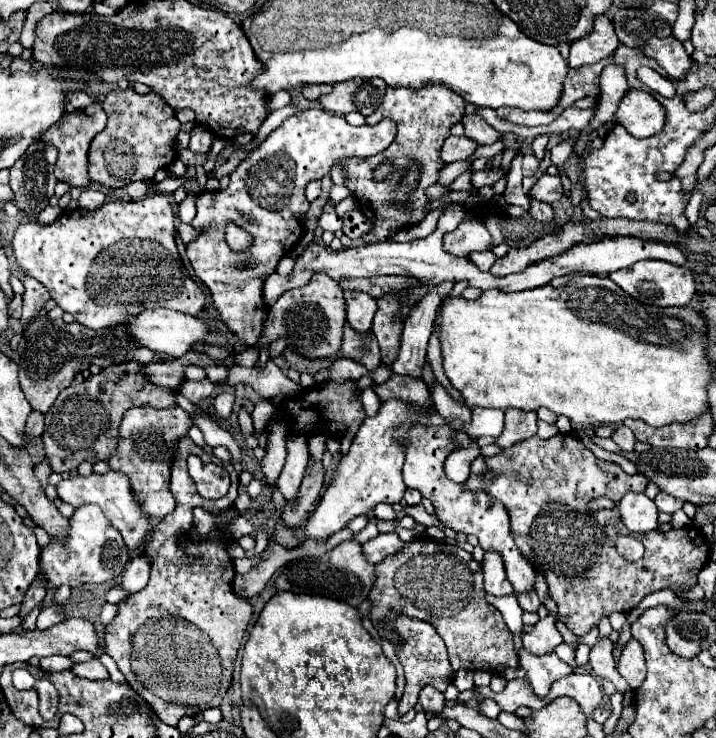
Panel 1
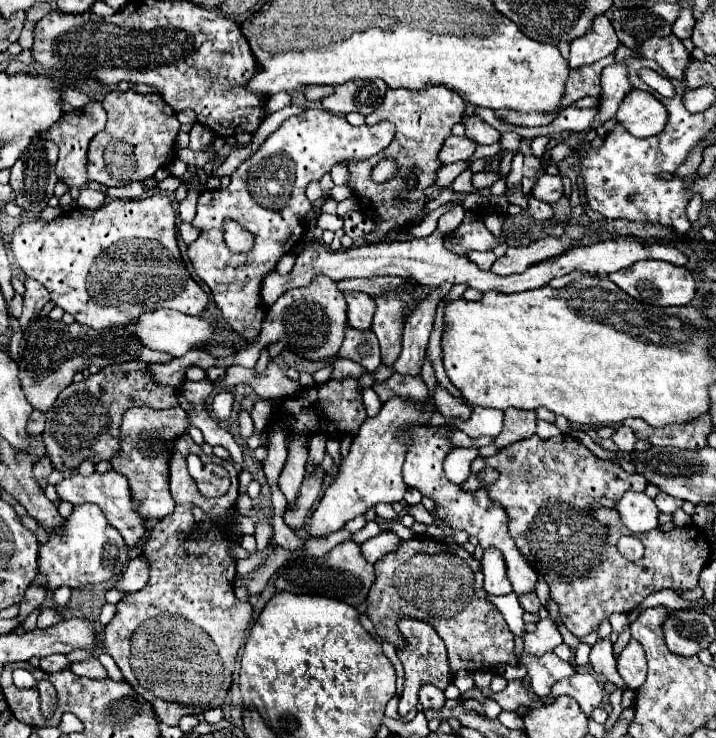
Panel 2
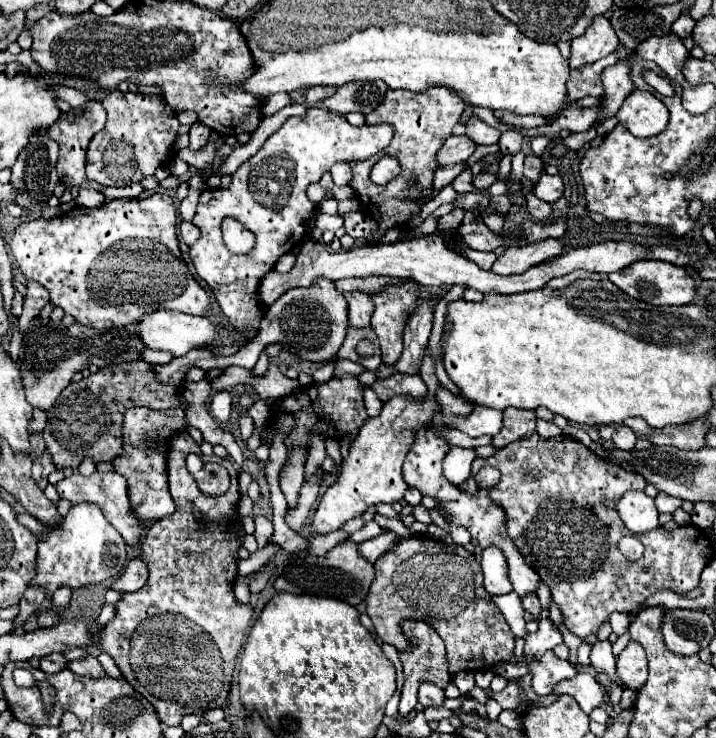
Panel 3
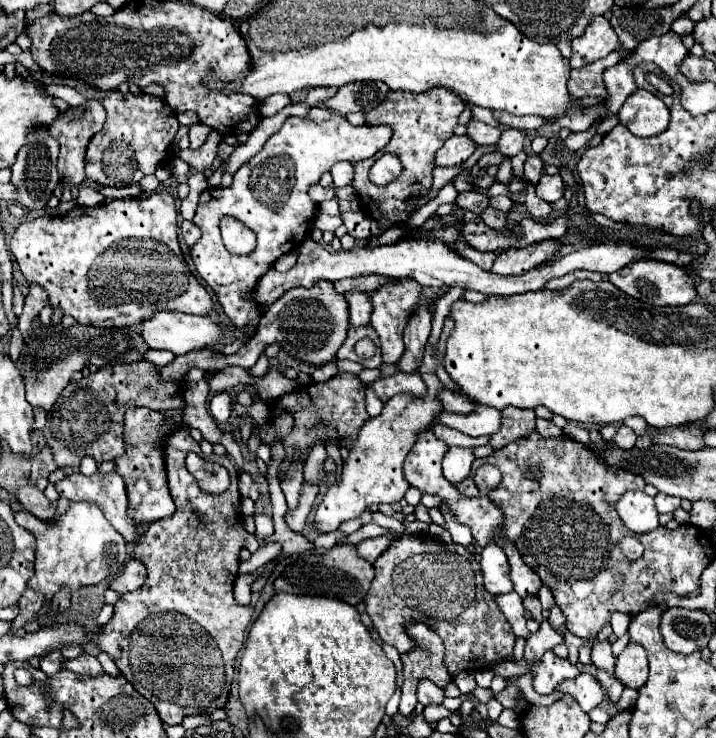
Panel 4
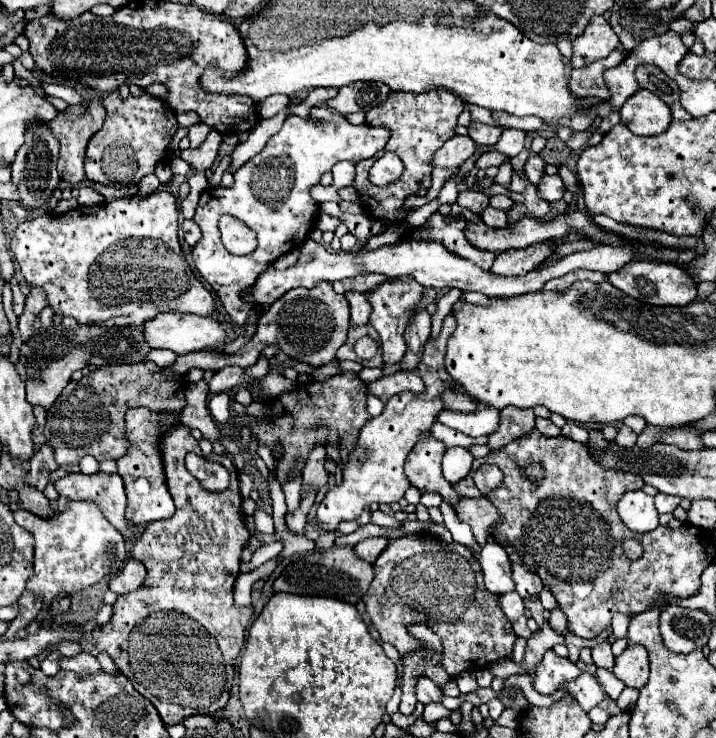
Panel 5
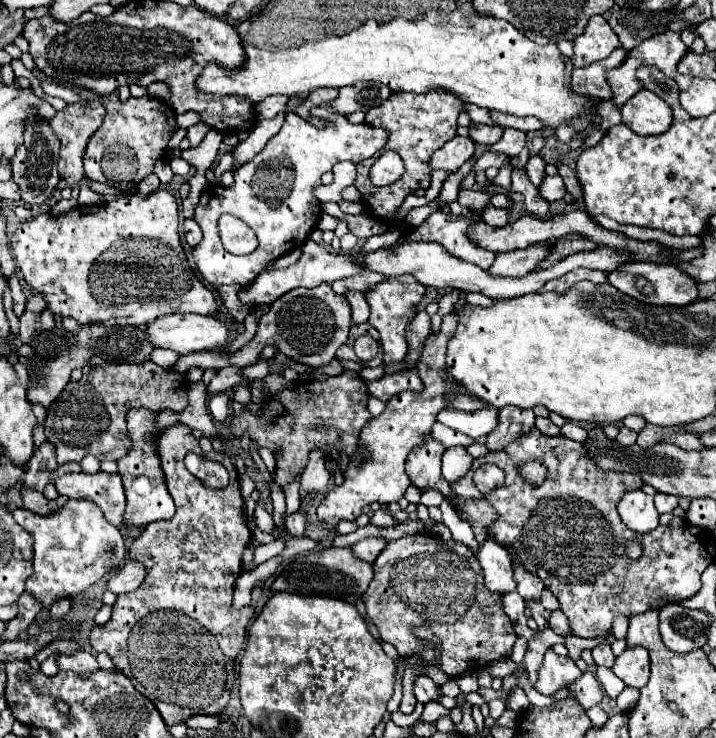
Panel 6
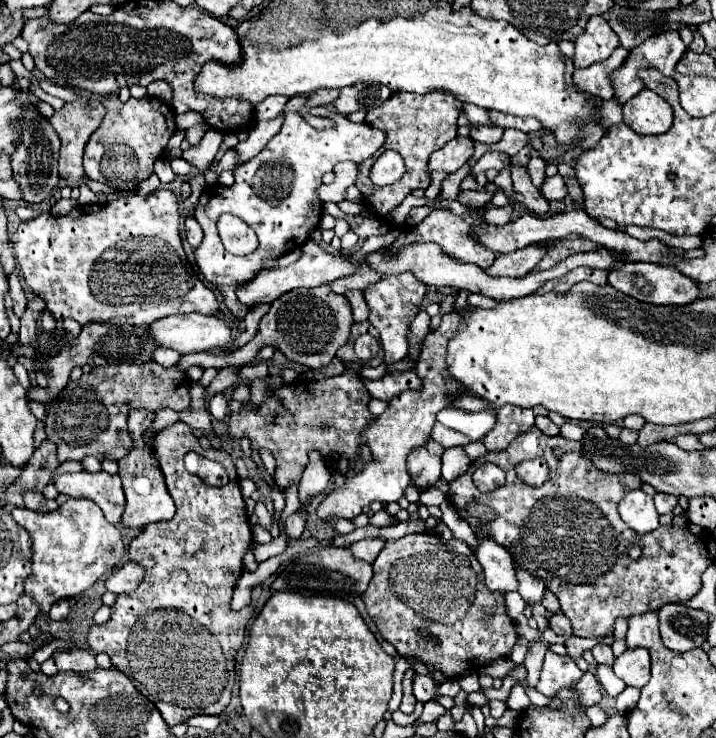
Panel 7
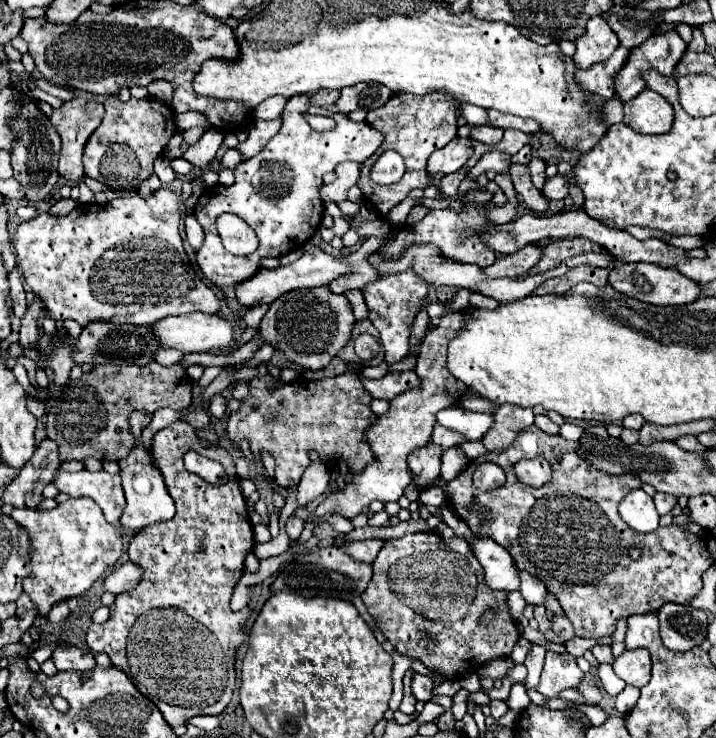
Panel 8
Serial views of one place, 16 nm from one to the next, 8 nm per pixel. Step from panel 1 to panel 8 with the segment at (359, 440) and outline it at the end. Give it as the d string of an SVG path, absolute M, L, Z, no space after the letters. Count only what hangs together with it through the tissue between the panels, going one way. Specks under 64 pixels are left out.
M462 312L446 314L446 316L442 316L440 326L432 328L428 332L428 336L424 338L424 342L420 346L416 368L414 368L414 372L422 380L420 388L406 390L400 396L396 396L394 400L390 400L390 408L364 434L364 440L370 444L370 448L374 452L374 462L370 462L360 474L350 474L350 480L346 482L346 486L330 492L330 496L313 512L309 512L305 507L300 507L294 512L294 515L303 519L312 515L328 516L328 514L354 518L374 500L380 500L386 504L386 502L398 500L404 494L404 488L412 482L412 474L408 474L408 464L406 464L408 454L420 446L424 446L430 440L432 428L436 424L434 416L438 414L438 410L452 406L462 394L468 392L468 388L464 384L460 384L446 368L446 346L456 336L456 332L464 324L464 320L466 318Z

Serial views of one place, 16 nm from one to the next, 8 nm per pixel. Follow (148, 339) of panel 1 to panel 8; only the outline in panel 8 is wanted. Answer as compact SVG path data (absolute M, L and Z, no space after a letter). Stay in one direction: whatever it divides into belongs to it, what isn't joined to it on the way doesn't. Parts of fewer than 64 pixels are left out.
M192 312L188 316L166 316L152 324L152 334L156 336L158 344L164 348L174 348L182 354L190 352L210 352L210 350L226 350L234 344L232 324L220 316Z

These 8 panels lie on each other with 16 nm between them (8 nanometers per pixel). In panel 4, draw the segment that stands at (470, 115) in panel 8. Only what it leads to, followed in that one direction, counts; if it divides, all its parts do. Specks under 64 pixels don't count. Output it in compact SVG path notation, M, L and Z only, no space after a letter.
M472 106L472 118L480 120L480 122L486 122L486 124L490 124L490 126L496 126L496 128L500 128L500 130L508 130L508 126L504 126L504 124L500 124L500 122L496 122L496 120L494 120L492 110L488 110L488 108Z

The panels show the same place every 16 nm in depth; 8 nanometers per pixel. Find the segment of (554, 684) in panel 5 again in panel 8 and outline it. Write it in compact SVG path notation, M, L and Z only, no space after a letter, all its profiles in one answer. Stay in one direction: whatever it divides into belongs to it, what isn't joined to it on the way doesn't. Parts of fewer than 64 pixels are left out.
M548 650L536 690L544 696L556 698L564 688L574 688L582 680L582 676L584 672L578 668L576 660L570 654L556 654Z

